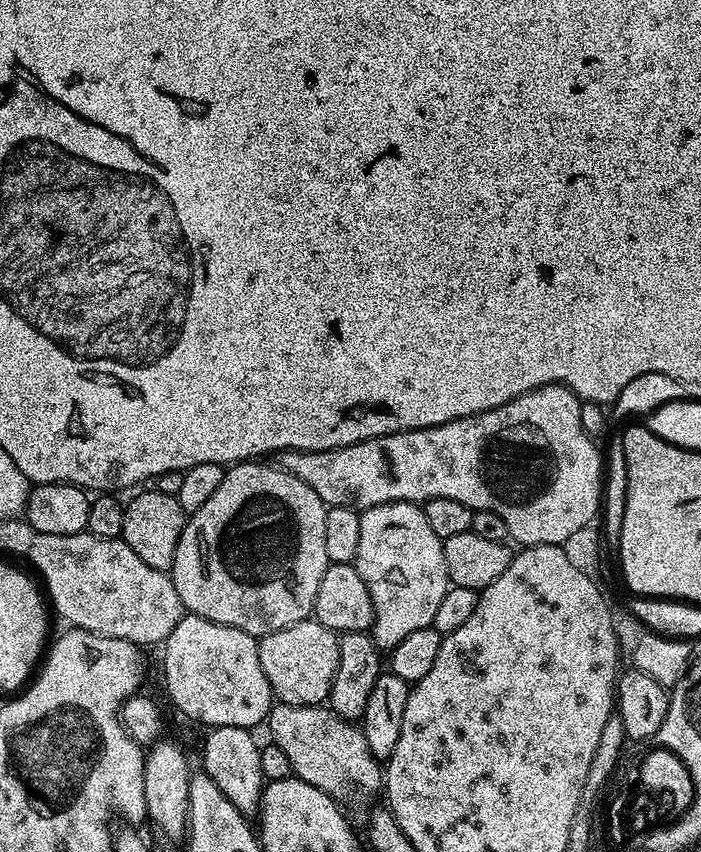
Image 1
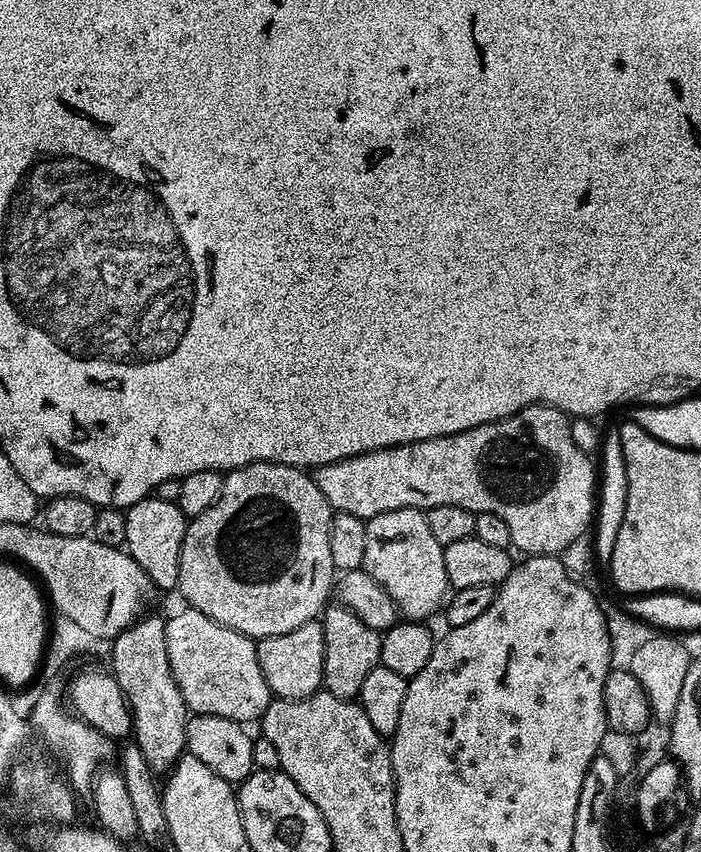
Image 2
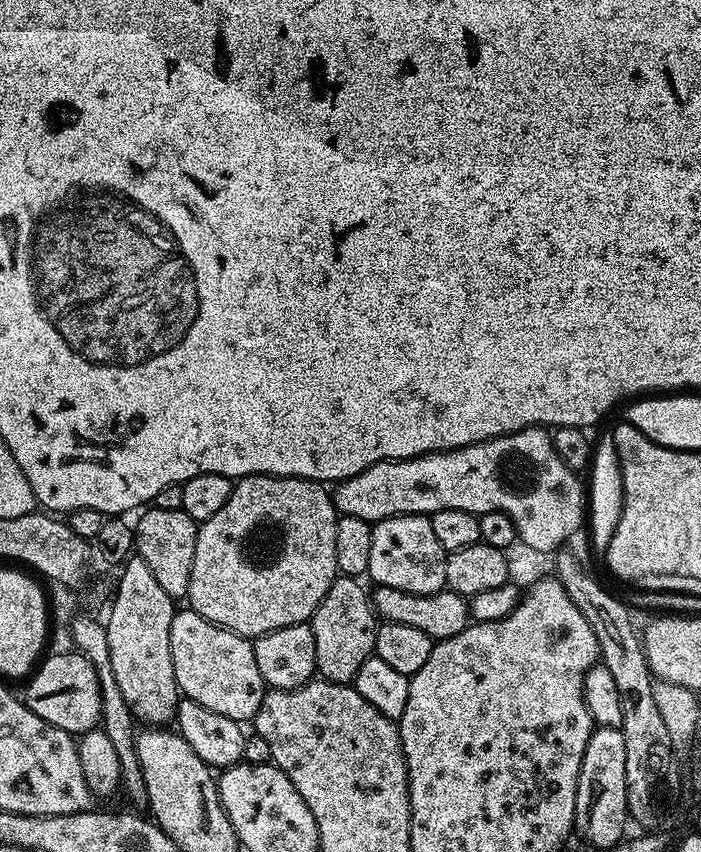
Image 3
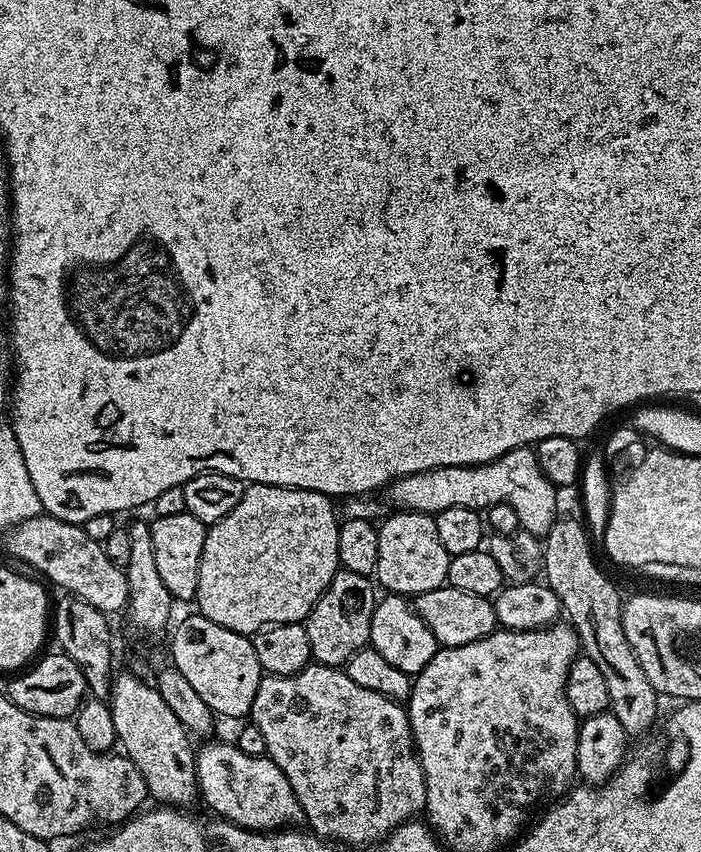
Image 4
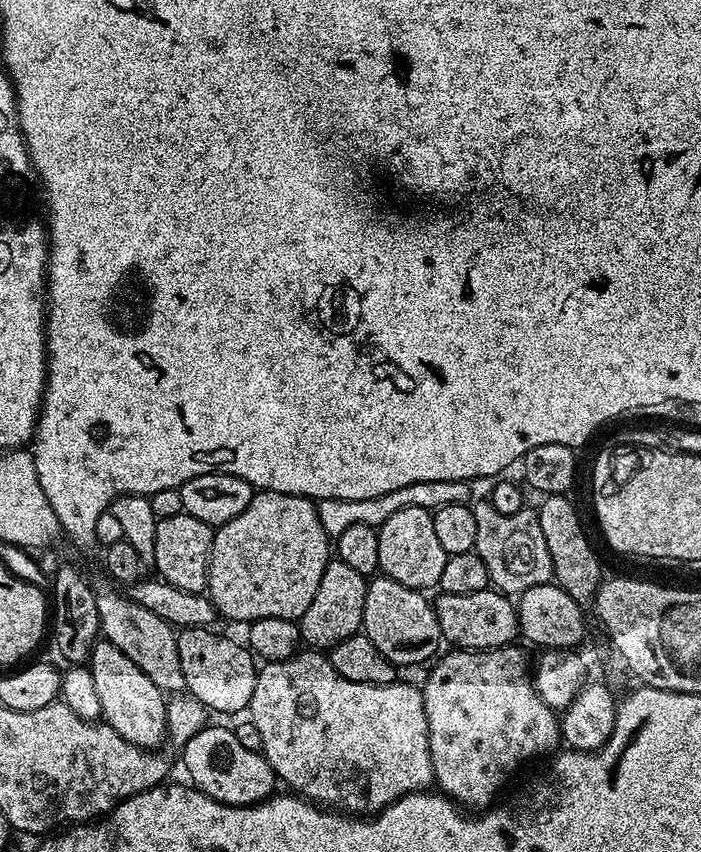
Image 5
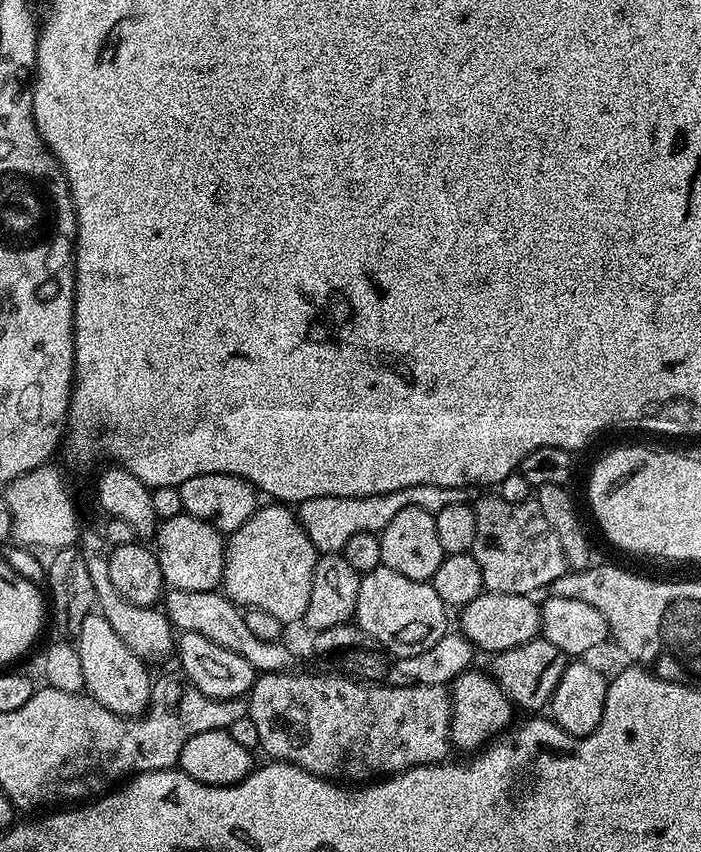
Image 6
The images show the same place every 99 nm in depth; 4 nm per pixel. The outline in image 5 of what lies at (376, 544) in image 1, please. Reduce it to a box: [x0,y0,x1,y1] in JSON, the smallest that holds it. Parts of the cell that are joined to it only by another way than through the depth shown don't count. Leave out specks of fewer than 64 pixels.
[378,506,448,589]

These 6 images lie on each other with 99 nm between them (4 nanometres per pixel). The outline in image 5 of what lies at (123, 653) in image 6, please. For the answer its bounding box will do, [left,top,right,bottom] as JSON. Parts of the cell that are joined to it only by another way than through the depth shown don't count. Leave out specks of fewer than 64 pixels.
[90,639,168,749]

